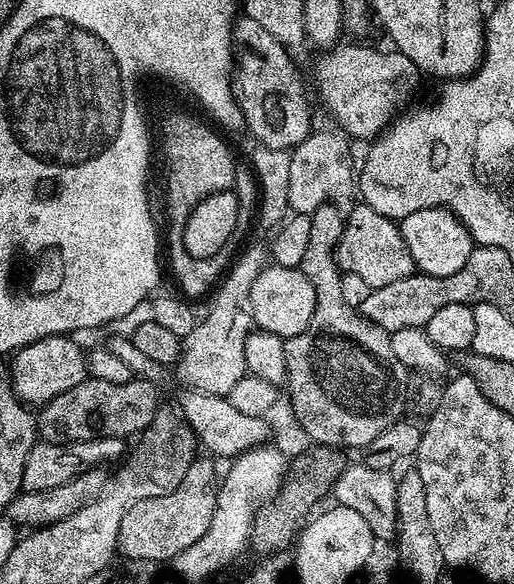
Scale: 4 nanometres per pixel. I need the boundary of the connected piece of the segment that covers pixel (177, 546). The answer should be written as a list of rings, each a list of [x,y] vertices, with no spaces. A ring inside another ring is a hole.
[[[196,456],[185,479],[181,479],[181,483],[177,483],[169,495],[133,503],[133,507],[125,511],[125,519],[121,519],[118,552],[122,556],[124,553],[131,561],[170,563],[185,547],[192,546],[201,538],[213,523],[214,508],[217,507],[220,478],[215,477],[214,463],[210,456]]]

